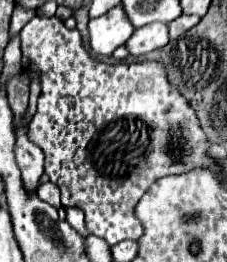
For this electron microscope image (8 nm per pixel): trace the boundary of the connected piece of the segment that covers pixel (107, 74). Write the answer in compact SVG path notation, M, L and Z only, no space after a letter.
M34 16L20 32L20 48L22 54L28 58L28 66L24 68L28 78L40 80L42 92L40 92L40 102L38 102L38 110L28 126L28 138L40 146L44 150L46 162L44 162L44 172L50 176L50 182L56 184L62 192L62 206L76 206L84 212L86 216L86 228L90 234L106 240L110 246L122 242L122 240L136 240L142 234L142 226L140 222L136 222L134 216L134 206L138 204L138 200L142 198L142 194L162 176L170 176L170 174L182 174L188 172L192 166L210 166L210 158L206 156L206 142L204 142L204 132L198 124L198 118L194 114L194 110L188 106L188 102L184 102L184 96L180 96L180 92L176 92L176 88L170 86L170 82L166 80L164 68L160 66L160 62L136 62L136 64L104 64L98 62L94 58L90 58L90 54L84 50L82 46L82 38L78 34L78 30L68 30L64 26L64 22L60 22L58 18L40 18Z

